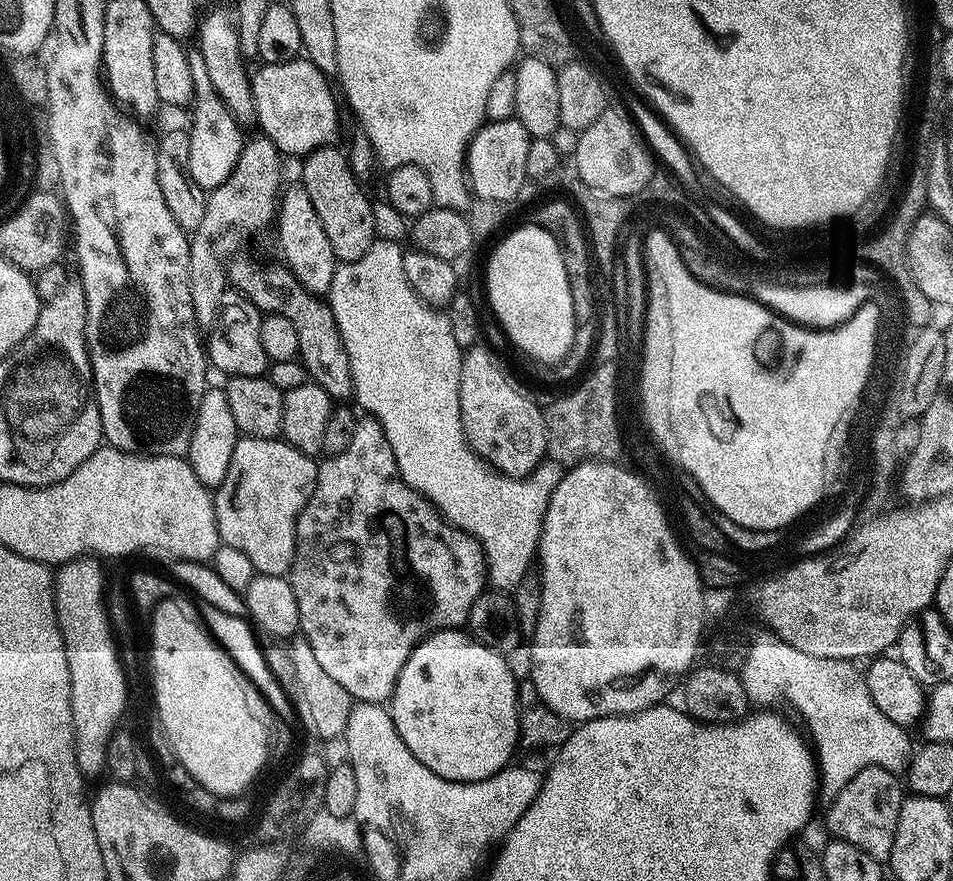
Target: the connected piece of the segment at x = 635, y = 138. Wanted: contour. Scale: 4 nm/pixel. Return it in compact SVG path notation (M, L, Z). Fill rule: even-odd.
M611 106L605 107L604 112L598 114L598 119L580 133L575 158L579 183L606 196L635 197L650 182L654 173L653 153L632 116L619 115Z

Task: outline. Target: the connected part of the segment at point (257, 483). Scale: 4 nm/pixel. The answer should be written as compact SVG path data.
M283 438L237 439L226 478L214 492L221 545L246 554L261 576L288 576L296 557L296 519L314 494L317 467L313 457Z

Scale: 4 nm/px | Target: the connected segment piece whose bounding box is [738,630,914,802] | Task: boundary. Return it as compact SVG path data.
M770 630L763 631L747 645L745 661L738 671L740 681L753 705L760 708L784 705L804 722L817 761L818 792L823 801L834 799L866 766L882 766L897 774L907 769L914 743L901 725L890 722L874 706L863 673L851 661L803 654Z

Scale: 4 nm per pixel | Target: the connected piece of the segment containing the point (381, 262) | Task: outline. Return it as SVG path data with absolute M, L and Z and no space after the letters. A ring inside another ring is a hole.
M383 238L373 240L370 250L366 250L366 254L362 254L362 258L341 263L337 267L330 290L326 294L328 305L332 308L334 318L338 322L338 330L342 334L346 354L350 358L352 394L355 403L360 403L365 408L363 411L367 415L376 417L376 420L382 426L382 430L386 434L386 442L390 442L390 450L394 450L396 471L399 472L401 478L415 492L425 496L448 523L453 524L455 528L461 528L464 532L468 532L480 543L481 548L484 549L487 583L496 590L514 590L524 580L524 577L529 575L531 568L528 567L531 564L533 567L534 561L537 559L540 546L540 531L544 525L546 506L550 502L558 482L562 482L566 468L565 465L558 463L556 460L545 458L540 461L538 467L529 476L505 476L504 473L498 472L491 467L488 461L483 460L468 445L468 439L464 433L462 418L460 417L460 361L462 359L462 349L458 346L458 342L454 342L454 334L450 331L450 322L447 315L439 307L427 304L410 286L410 282L406 278L406 270L402 270L404 253L405 249L403 247L399 248L392 240L383 240Z

